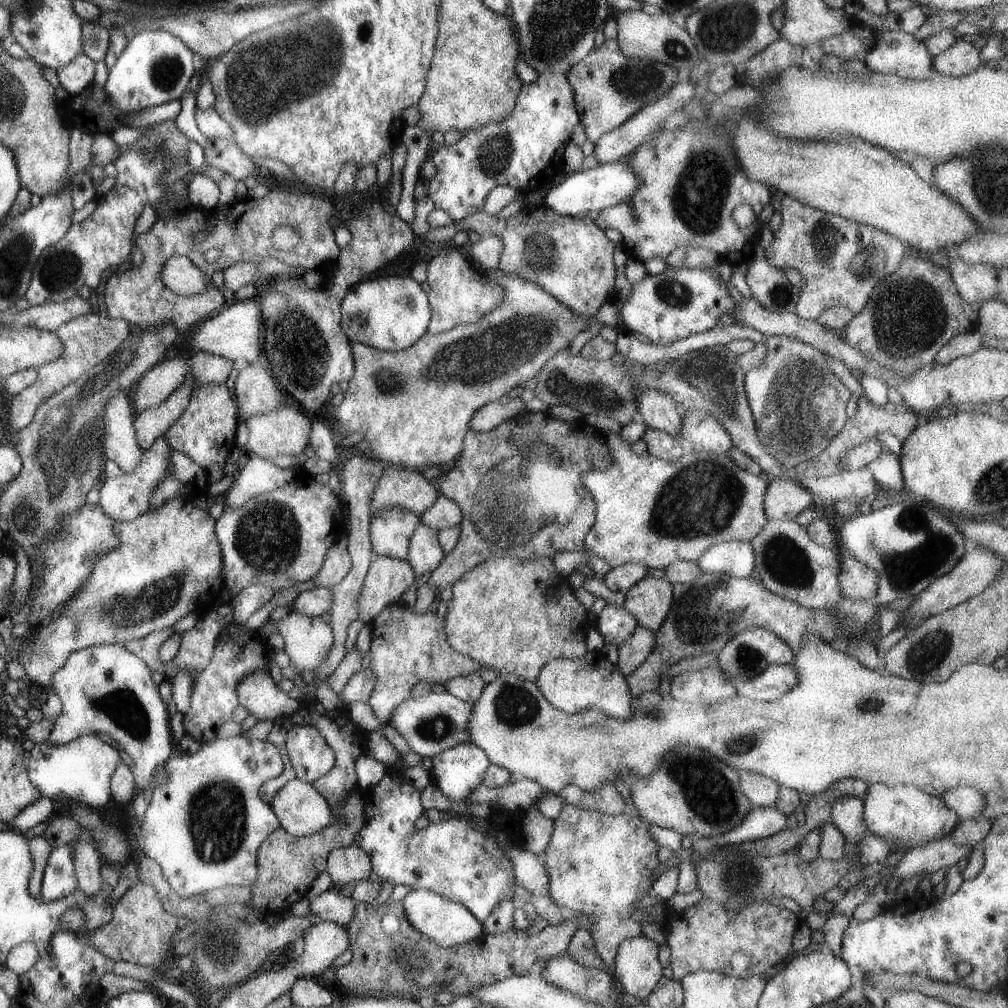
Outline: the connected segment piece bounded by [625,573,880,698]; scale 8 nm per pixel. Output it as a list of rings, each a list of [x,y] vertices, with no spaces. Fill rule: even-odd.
[[[700,573],[692,583],[676,583],[673,585],[673,595],[673,605],[669,615],[655,634],[654,648],[650,651],[647,659],[636,670],[625,676],[631,695],[634,698],[644,692],[658,691],[661,678],[668,672],[672,664],[676,664],[680,660],[692,659],[694,656],[700,656],[704,653],[719,653],[733,636],[736,636],[736,634],[746,630],[748,627],[768,629],[777,637],[780,637],[794,653],[799,652],[801,649],[805,633],[817,634],[826,644],[855,658],[862,666],[870,670],[878,668],[879,659],[874,642],[880,635],[877,631],[877,606],[873,603],[873,600],[854,600],[842,597],[828,610],[812,610],[793,600],[773,593],[755,576],[738,578],[716,573]]]

